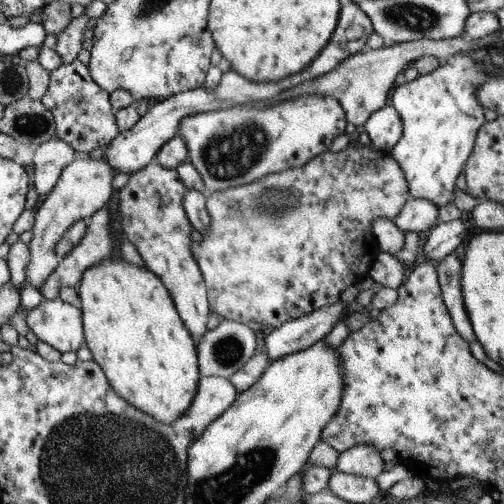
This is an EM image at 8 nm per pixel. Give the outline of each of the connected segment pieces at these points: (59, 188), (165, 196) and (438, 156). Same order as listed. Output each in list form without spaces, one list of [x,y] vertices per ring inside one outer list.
[[[79,155],[70,166],[63,171],[59,182],[55,184],[50,195],[42,198],[35,209],[35,223],[33,224],[32,239],[29,244],[30,262],[26,267],[26,278],[23,286],[32,284],[38,290],[51,276],[52,271],[59,266],[60,258],[56,245],[70,230],[71,226],[82,221],[86,216],[92,216],[102,207],[107,206],[108,200],[112,198],[112,179],[118,174],[118,170],[106,161],[101,159],[90,159],[87,156]]]
[[[156,160],[129,176],[128,182],[118,190],[118,214],[121,228],[140,253],[144,266],[159,276],[174,298],[184,324],[197,336],[197,342],[206,334],[211,304],[206,296],[203,271],[192,252],[192,227],[186,218],[183,200],[186,186],[180,182],[176,170],[166,170]]]
[[[456,53],[444,66],[392,89],[389,103],[403,119],[403,138],[391,154],[407,177],[412,198],[431,200],[438,208],[452,202],[456,178],[466,167],[479,131],[487,122],[478,94],[489,76],[472,58]]]

